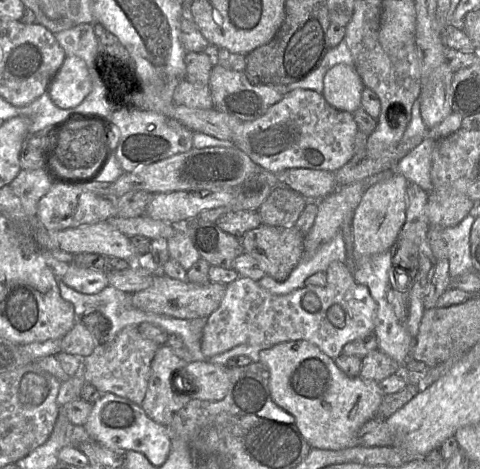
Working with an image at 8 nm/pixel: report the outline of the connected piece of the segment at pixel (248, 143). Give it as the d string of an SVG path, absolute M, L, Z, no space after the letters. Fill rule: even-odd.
M301 89L288 93L262 116L241 121L231 142L262 169L277 175L294 168L336 172L354 156L358 131L351 113L333 108L316 91Z

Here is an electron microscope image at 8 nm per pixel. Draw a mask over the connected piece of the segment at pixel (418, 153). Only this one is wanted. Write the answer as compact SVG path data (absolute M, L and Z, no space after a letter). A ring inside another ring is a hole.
M427 136L395 165L395 172L404 175L408 182L419 185L428 193L434 189L431 180L431 156L434 144L435 140Z

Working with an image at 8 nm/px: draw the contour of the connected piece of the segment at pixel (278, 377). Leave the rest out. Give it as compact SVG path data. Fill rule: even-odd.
M288 341L260 352L259 362L269 372L272 401L295 418L295 425L313 449L343 450L359 445L360 428L376 417L384 397L379 383L346 376L334 360L314 344Z

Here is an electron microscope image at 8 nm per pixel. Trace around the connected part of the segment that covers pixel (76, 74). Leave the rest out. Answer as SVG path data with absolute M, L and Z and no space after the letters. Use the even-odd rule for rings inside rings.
M66 56L47 92L56 106L67 109L79 105L91 90L92 80L86 63L79 57Z

